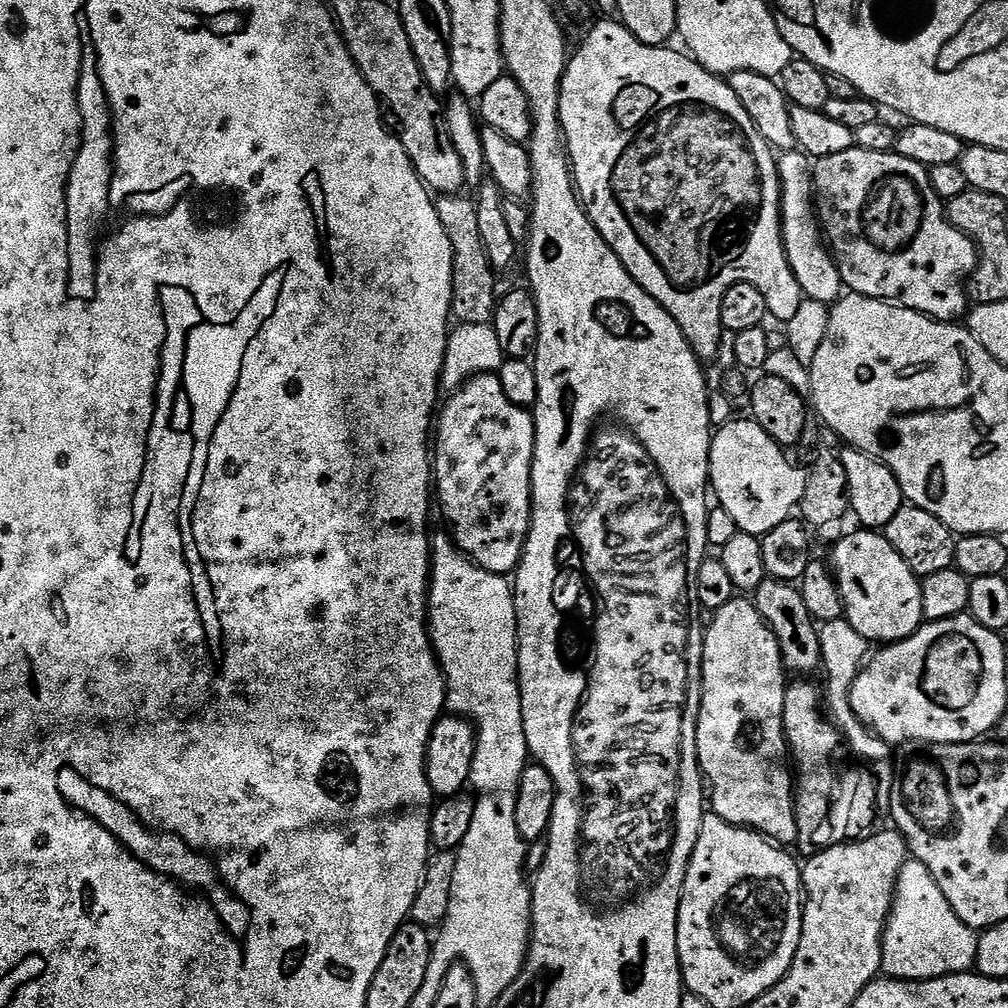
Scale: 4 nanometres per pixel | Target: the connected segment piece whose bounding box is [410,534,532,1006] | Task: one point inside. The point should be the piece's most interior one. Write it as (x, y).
(471, 620)

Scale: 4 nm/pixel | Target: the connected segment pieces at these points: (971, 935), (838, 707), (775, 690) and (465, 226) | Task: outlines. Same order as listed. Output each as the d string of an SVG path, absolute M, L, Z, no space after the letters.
M909 858L902 866L900 877L896 880L896 893L892 899L892 909L884 927L884 963L883 971L897 980L915 982L917 980L939 980L942 976L951 976L953 972L966 972L975 965L978 954L977 929L966 926L958 914L946 902L946 894L938 890L938 882L915 858Z
M846 618L839 620L826 620L819 625L820 633L820 662L822 676L828 679L828 692L826 688L826 708L830 713L831 723L835 724L842 737L843 743L852 747L856 756L864 760L884 760L890 752L889 745L885 744L879 736L873 734L868 725L864 724L854 714L852 709L852 687L869 659L870 642L850 626Z
M734 598L719 608L711 619L712 624L710 620L704 633L702 690L696 727L696 753L700 759L700 771L710 789L711 811L739 828L751 828L777 845L795 845L798 826L794 776L787 768L790 749L784 738L786 669L780 647L751 599Z
M464 194L441 195L436 200L436 209L452 251L452 316L460 324L491 324L498 303L498 276L483 249L475 199L467 200Z

